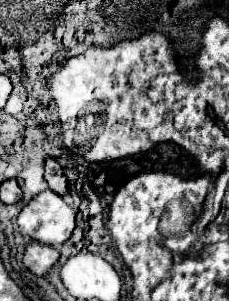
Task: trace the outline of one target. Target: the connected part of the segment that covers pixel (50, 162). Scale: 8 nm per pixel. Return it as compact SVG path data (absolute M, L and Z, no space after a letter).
M47 159L45 161L45 181L49 185L51 191L55 191L57 195L67 195L69 193L69 181L65 177L63 167L55 161L55 159Z

